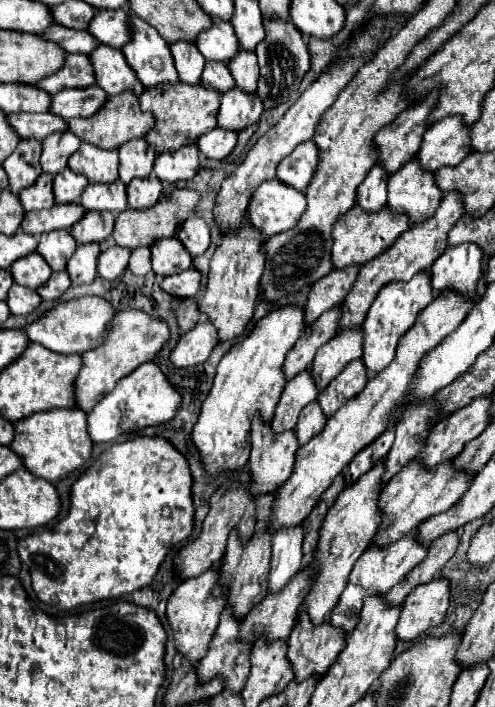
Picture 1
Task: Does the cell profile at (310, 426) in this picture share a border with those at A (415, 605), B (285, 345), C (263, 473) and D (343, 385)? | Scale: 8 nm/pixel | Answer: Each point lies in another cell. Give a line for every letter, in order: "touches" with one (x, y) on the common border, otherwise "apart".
A: apart
B: apart
C: touches (297, 437)
D: touches (321, 408)

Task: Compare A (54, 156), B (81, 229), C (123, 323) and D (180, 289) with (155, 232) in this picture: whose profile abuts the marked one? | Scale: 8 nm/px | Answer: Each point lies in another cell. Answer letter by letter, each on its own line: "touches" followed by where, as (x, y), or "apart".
A: apart
B: touches (113, 226)
C: apart
D: apart

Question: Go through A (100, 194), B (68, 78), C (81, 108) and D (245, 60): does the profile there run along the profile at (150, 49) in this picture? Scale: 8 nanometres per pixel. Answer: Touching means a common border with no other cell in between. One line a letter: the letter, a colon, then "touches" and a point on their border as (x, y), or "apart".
A: apart
B: apart
C: apart
D: apart

